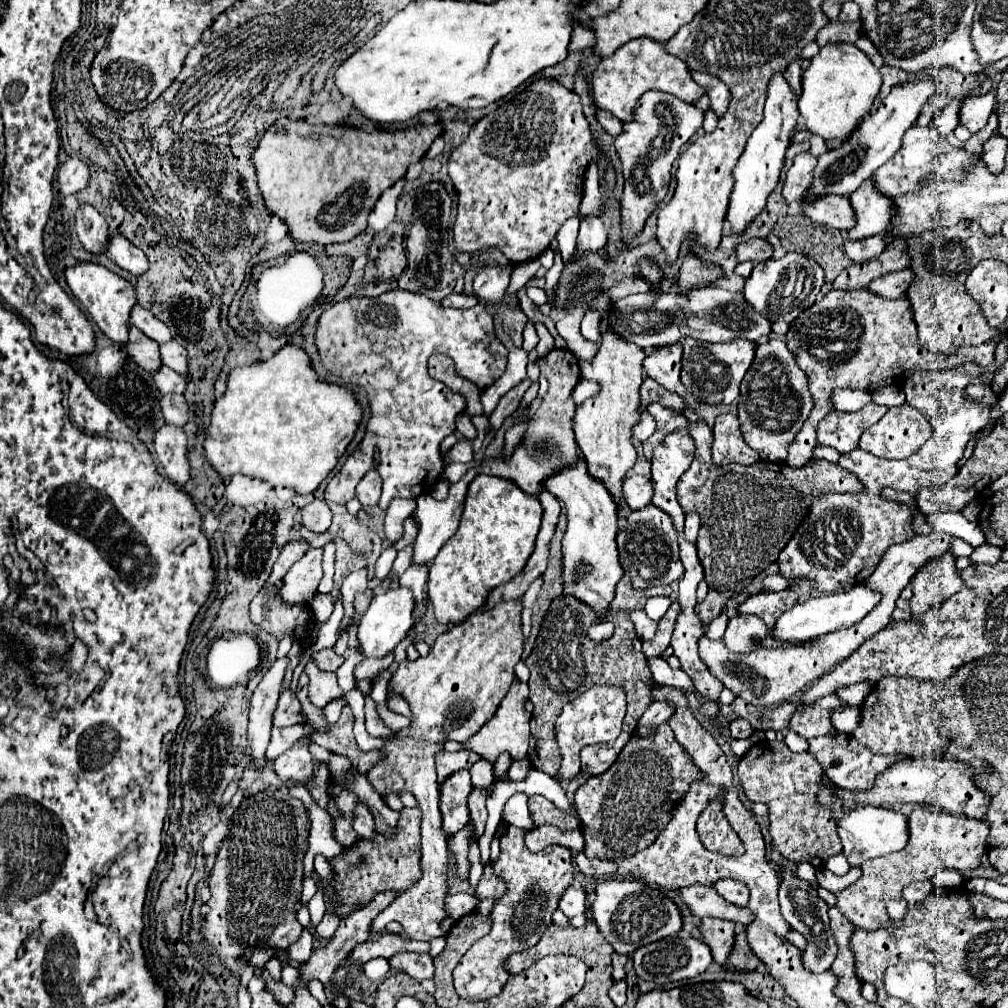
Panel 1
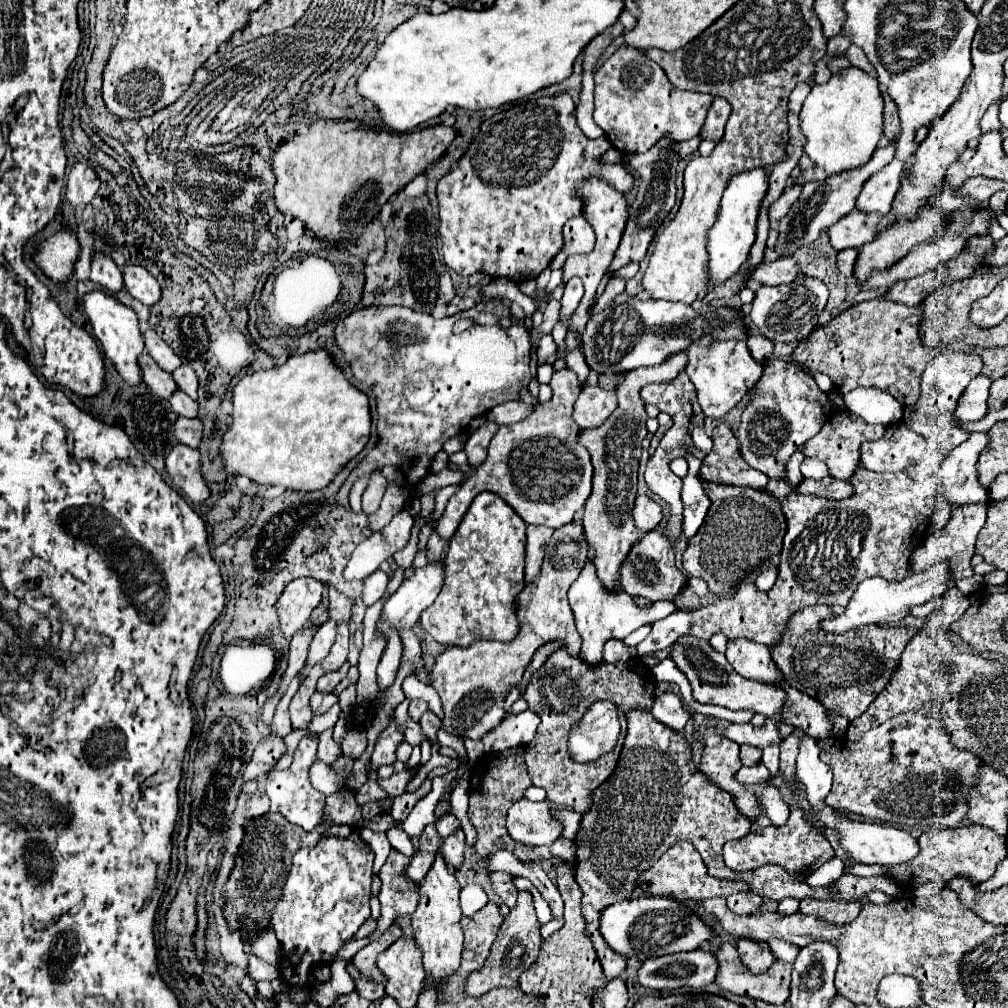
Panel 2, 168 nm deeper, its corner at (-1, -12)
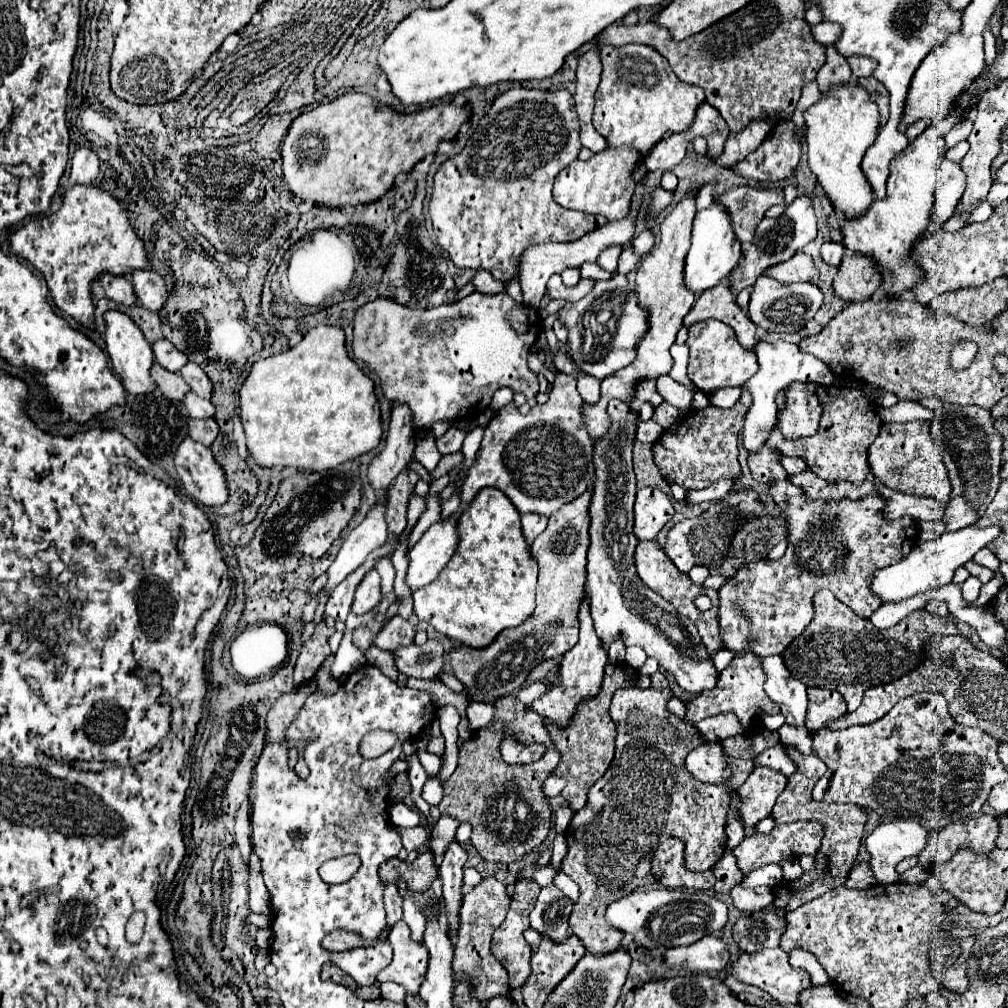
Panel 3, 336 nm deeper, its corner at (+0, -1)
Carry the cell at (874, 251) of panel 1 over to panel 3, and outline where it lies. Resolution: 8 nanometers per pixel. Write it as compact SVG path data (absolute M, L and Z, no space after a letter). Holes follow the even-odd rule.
M827 242L821 248L821 258L829 264L829 266L839 266L841 258L843 258L845 246L841 242Z

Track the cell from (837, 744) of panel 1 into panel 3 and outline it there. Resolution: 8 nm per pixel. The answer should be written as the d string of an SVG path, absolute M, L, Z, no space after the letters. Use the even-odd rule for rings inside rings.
M917 692L899 700L885 718L879 718L873 724L843 730L821 728L813 732L813 752L827 764L825 776L821 776L813 788L813 798L819 802L857 804L877 812L881 818L915 820L933 832L949 822L967 820L973 814L979 814L989 790L1007 780L1007 772L997 758L997 746L999 744L979 728L965 728L957 724L947 712L947 700L943 694Z

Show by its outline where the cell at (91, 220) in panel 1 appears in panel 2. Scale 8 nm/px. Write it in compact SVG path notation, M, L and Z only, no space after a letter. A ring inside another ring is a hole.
M94 251L94 257L92 257L92 275L90 279L98 285L102 285L106 291L110 293L118 293L124 283L122 283L122 273L118 269L118 265L108 257L104 255L102 251Z

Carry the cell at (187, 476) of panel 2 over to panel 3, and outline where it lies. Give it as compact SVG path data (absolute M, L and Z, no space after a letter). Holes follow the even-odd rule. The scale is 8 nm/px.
M189 436L175 452L175 470L185 492L201 504L219 506L227 500L225 472L215 462L211 450Z

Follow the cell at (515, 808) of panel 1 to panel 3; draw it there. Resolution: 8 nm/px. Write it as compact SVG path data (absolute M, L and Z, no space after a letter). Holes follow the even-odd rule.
M563 804L563 806L557 806L557 810L555 810L555 820L553 820L553 828L555 828L559 834L563 834L563 832L567 830L571 818L573 818L573 812L571 812L569 806L565 806L565 804Z

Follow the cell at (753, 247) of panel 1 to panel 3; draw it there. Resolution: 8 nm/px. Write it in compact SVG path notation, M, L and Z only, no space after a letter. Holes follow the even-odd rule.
M797 252L795 256L791 256L791 260L767 268L767 276L777 278L781 282L813 282L819 272L813 266L811 256Z

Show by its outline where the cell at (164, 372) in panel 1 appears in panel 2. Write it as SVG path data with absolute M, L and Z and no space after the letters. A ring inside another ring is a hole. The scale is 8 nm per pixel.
M176 391L172 397L170 397L170 405L174 409L174 413L182 415L182 417L188 417L188 419L194 419L198 415L198 403L192 401L188 395L184 395L182 391Z

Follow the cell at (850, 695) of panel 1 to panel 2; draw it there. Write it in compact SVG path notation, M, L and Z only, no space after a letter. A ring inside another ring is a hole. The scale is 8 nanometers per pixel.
M828 605L804 607L788 621L788 635L784 635L784 643L772 647L772 657L788 685L820 701L824 707L836 707L848 721L854 721L890 683L904 647L918 629L912 625L864 625L846 633L824 633L820 623L832 617L834 613Z

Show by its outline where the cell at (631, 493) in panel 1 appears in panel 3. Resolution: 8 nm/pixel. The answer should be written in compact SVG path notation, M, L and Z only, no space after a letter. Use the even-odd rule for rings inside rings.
M659 488L637 490L635 500L635 536L639 540L655 540L657 532L673 518L671 498Z

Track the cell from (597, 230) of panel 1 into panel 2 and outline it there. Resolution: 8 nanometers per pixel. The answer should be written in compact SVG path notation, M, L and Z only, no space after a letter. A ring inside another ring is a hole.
M572 277L566 285L564 285L564 295L560 299L560 321L568 327L570 325L570 319L572 319L572 313L576 311L580 299L584 295L584 285L580 283L580 277Z

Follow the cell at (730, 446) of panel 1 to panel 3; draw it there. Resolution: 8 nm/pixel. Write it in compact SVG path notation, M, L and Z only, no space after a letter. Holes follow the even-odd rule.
M743 392L733 408L707 406L705 410L691 412L681 422L675 436L663 436L653 446L653 458L661 474L667 480L675 480L683 488L707 488L717 478L739 478L741 464L737 460L737 434L741 430L741 420L751 408L751 394Z

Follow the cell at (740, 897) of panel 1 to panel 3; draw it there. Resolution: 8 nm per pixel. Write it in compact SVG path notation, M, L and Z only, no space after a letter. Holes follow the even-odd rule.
M737 884L731 890L731 898L733 904L739 910L745 912L757 912L757 910L765 910L771 906L773 902L773 890L769 886L759 886L759 888L743 888L741 884Z

